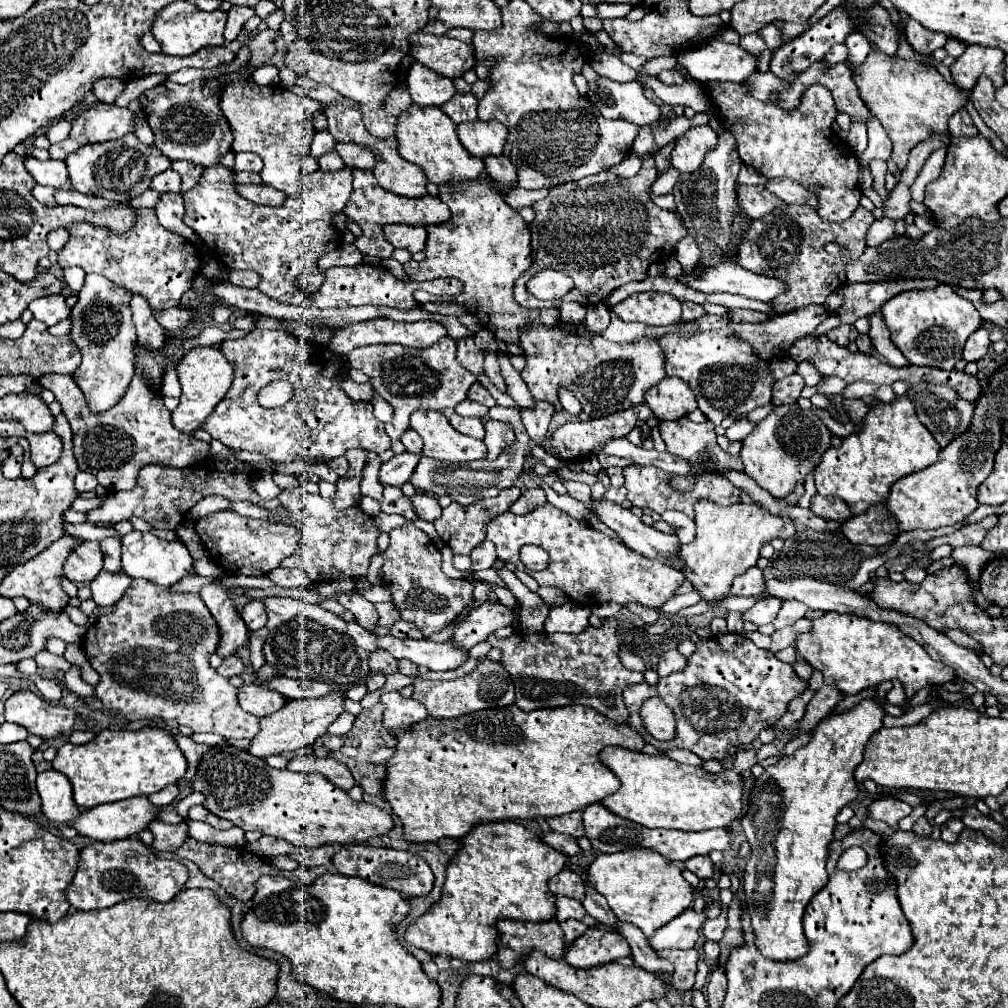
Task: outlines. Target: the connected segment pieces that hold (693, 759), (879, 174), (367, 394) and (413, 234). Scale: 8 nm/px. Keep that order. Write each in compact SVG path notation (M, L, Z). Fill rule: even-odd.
M670 748L666 750L666 756L670 756L672 760L676 762L682 762L682 764L694 764L694 766L702 766L704 760L700 760L696 754L690 754L688 750L678 750L678 748Z
M874 160L870 162L870 170L872 170L872 178L874 178L874 186L876 186L876 192L886 198L886 188L885 188L885 174L887 172L886 162L882 160Z
M342 378L342 380L340 380L340 386L342 386L342 390L344 390L352 400L364 400L364 402L368 402L368 400L372 400L372 396L374 396L374 388L370 386L370 382L368 382L368 384L356 384L356 382L352 382L350 378Z
M386 224L384 238L394 248L406 248L408 252L420 252L426 246L426 228L424 226L408 226L408 224Z

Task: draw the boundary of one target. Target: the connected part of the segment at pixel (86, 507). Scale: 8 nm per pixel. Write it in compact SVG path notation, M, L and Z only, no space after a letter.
M94 496L94 498L90 498L90 500L86 500L86 498L76 498L74 500L74 504L72 504L72 510L78 510L78 512L90 512L90 510L96 510L100 504L104 502L104 498L100 498L100 496Z

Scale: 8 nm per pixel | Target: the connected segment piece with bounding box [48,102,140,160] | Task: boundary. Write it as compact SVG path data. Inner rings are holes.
M96 102L92 108L84 110L72 120L72 130L68 138L50 146L50 156L56 160L66 160L72 152L86 144L108 142L134 130L134 118L140 114L128 108L118 108L114 104Z

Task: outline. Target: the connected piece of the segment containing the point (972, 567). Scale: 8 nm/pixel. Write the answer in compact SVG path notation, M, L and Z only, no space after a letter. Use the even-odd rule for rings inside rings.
M974 546L974 548L954 548L952 556L956 558L956 562L962 562L962 564L964 564L964 568L968 570L968 574L970 574L970 578L972 578L974 582L978 582L978 576L980 576L982 566L984 566L988 560L994 558L992 554L988 554L988 552L982 550L980 546Z

